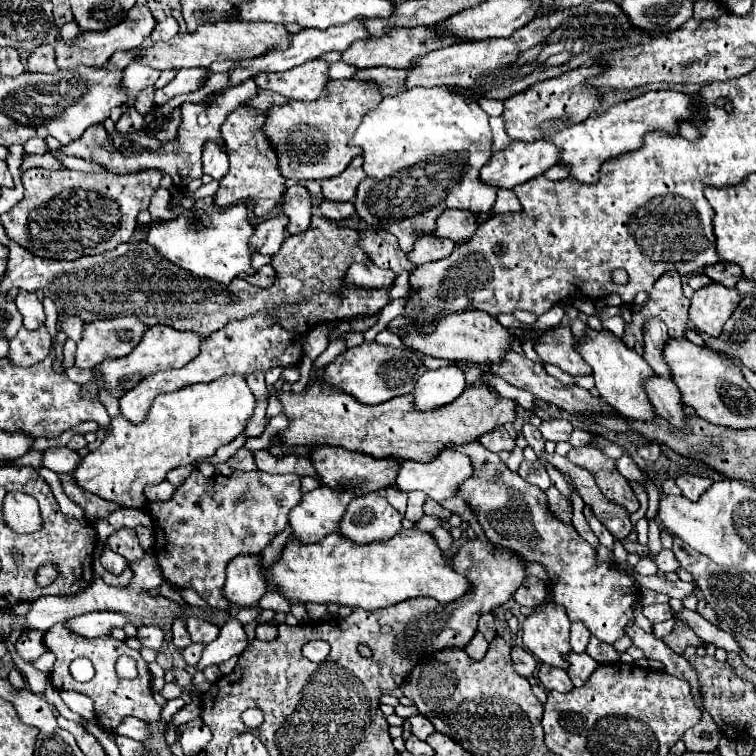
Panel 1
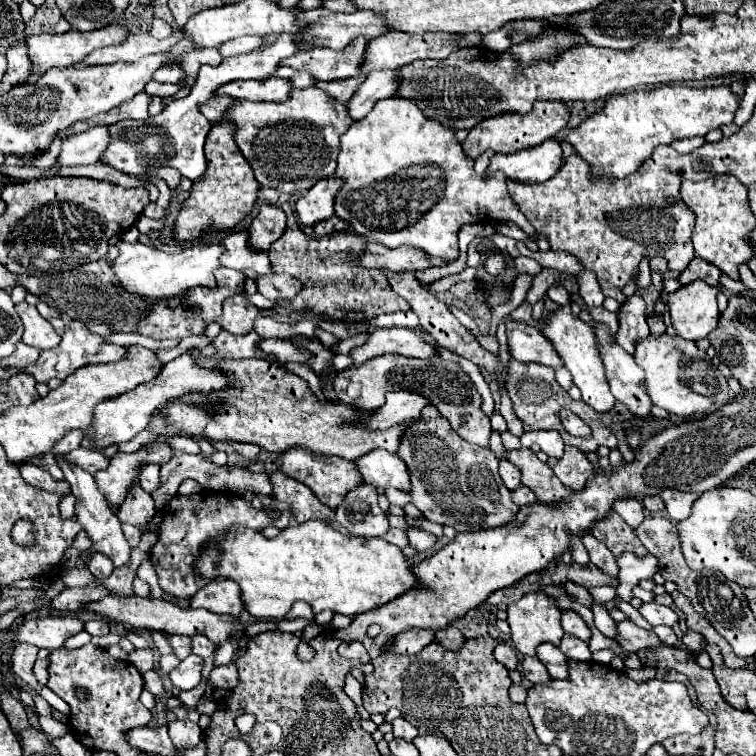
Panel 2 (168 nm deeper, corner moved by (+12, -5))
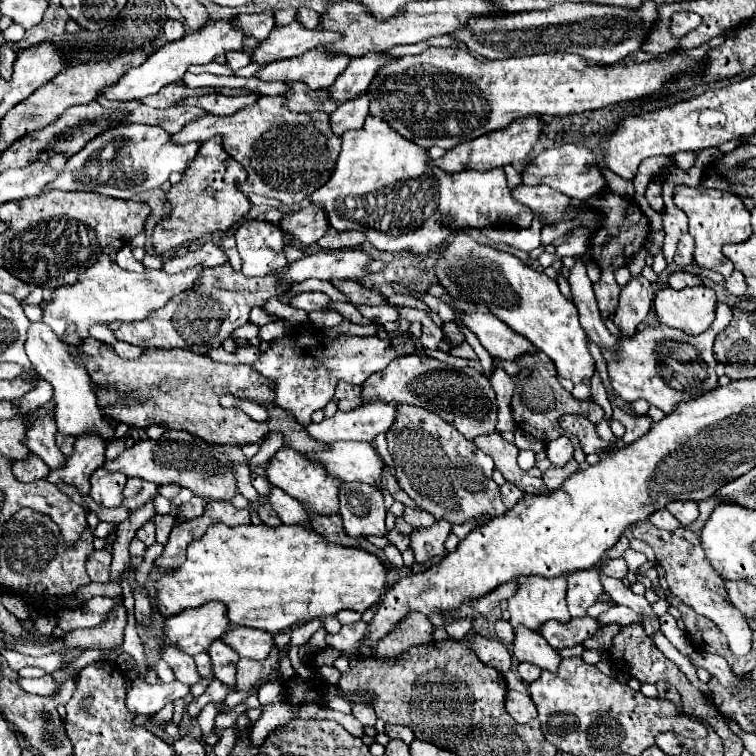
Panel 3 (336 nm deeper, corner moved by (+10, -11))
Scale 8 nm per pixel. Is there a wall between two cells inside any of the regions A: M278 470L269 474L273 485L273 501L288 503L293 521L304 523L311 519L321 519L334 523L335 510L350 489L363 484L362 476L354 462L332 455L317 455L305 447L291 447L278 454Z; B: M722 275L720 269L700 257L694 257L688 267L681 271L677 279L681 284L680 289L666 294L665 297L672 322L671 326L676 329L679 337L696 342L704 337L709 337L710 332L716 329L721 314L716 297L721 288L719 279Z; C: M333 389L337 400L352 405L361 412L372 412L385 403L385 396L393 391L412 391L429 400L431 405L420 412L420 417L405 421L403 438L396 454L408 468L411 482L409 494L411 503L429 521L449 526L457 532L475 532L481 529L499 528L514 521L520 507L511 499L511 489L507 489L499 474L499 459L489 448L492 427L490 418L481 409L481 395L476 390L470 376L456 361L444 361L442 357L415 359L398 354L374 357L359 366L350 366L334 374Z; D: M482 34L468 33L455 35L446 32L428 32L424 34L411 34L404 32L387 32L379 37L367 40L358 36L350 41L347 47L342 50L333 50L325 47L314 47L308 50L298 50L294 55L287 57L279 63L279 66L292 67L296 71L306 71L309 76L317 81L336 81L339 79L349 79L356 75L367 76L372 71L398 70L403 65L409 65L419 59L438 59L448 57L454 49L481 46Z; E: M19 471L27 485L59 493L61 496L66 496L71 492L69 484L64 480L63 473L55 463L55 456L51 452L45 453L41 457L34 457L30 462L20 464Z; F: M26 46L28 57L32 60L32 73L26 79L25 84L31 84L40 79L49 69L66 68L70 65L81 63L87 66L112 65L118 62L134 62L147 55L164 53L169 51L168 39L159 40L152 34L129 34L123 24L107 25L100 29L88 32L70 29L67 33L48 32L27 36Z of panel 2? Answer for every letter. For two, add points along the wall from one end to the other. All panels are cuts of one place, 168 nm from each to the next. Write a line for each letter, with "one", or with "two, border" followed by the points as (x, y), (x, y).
A: two, border (277, 471), (302, 482), (322, 503), (334, 510)
B: two, border (681, 286), (697, 279), (704, 280), (711, 286), (719, 286)
C: two, border (431, 404), (446, 419), (451, 428), (463, 438), (473, 444), (488, 446)
D: two, border (367, 40), (366, 48), (362, 55), (362, 63), (359, 66), (361, 73)
E: two, border (28, 462), (41, 466), (53, 478), (63, 480)
F: two, border (129, 34), (123, 41), (117, 44), (95, 48), (81, 62)

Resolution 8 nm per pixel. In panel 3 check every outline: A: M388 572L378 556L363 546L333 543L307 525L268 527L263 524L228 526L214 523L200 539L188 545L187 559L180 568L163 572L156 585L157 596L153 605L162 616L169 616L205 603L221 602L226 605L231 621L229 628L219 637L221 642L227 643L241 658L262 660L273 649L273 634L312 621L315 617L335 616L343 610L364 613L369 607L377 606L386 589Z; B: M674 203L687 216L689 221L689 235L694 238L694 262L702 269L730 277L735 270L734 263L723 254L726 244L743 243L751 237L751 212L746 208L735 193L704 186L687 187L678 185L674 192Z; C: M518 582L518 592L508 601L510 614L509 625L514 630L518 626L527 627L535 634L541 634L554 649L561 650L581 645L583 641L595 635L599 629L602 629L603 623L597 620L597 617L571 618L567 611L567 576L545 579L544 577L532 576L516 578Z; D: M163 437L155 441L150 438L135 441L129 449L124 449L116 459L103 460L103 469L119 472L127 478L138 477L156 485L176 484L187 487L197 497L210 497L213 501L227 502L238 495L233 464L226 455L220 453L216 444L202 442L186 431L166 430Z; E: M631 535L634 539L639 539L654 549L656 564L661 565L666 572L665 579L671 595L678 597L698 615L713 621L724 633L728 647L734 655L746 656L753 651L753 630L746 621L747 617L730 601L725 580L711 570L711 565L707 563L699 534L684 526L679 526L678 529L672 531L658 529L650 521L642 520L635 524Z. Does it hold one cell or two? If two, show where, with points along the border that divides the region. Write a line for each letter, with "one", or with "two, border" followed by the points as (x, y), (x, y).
A: two, border (231, 624), (242, 624), (265, 630), (272, 634)
B: one
C: two, border (571, 620), (566, 623), (551, 620), (540, 632)
D: one
E: one

